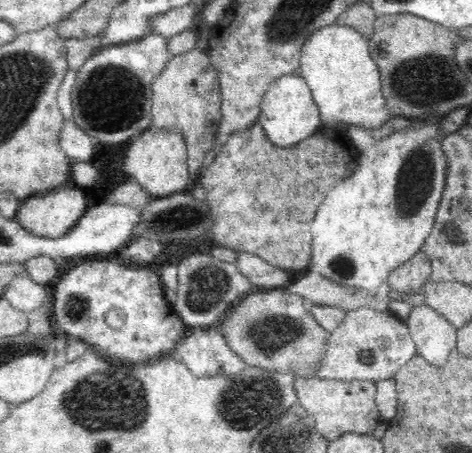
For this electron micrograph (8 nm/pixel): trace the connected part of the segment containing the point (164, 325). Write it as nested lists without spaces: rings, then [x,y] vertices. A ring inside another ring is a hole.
[[[87,261],[75,265],[69,273],[63,274],[56,284],[54,295],[50,295],[50,303],[54,322],[59,323],[59,327],[65,331],[64,335],[67,333],[67,337],[71,335],[73,339],[84,341],[88,347],[97,348],[99,355],[105,359],[117,359],[125,363],[135,361],[138,365],[143,365],[151,359],[171,355],[171,351],[183,339],[187,329],[186,323],[167,302],[159,273],[149,269],[129,269],[123,265],[115,265],[111,261]],[[116,307],[125,313],[124,324],[118,330],[111,328],[105,322],[107,312]]]

